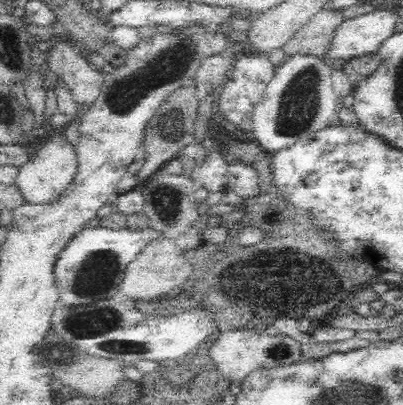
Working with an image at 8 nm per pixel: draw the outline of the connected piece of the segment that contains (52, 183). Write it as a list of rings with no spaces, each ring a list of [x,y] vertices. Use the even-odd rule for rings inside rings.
[[[61,131],[44,132],[43,142],[44,146],[38,155],[31,155],[30,159],[19,168],[16,177],[16,187],[21,191],[25,201],[33,205],[55,202],[71,184],[78,168],[75,148],[67,143]]]

